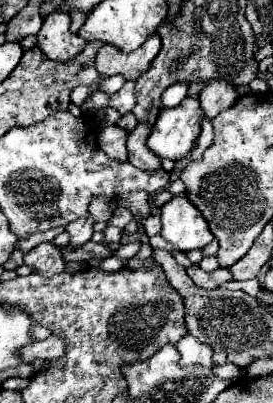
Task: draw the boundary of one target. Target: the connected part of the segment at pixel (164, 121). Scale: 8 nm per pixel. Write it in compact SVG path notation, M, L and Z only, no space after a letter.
M185 97L177 107L171 107L171 109L161 109L159 117L157 117L157 123L147 139L147 147L161 159L173 159L173 161L179 161L183 159L185 155L191 153L199 133L201 133L201 119L205 117L201 105L199 105L199 99L193 99L193 97Z

